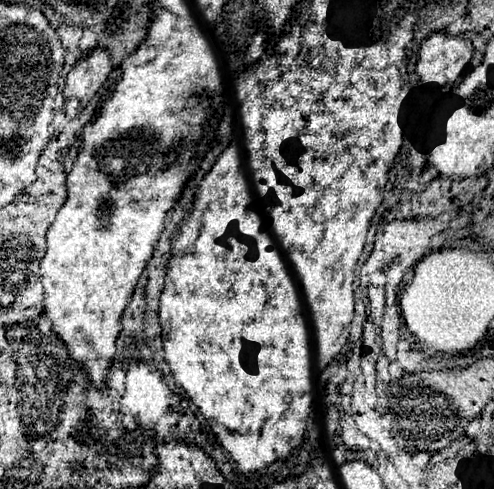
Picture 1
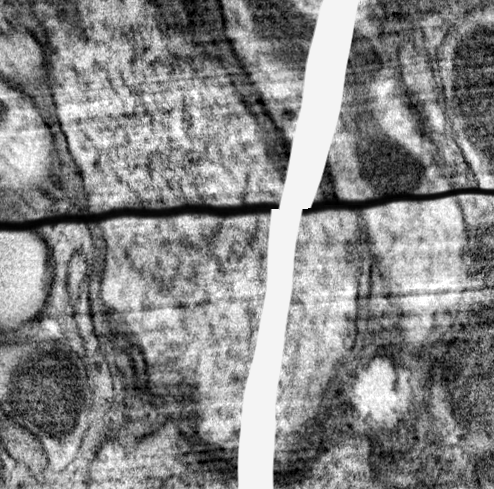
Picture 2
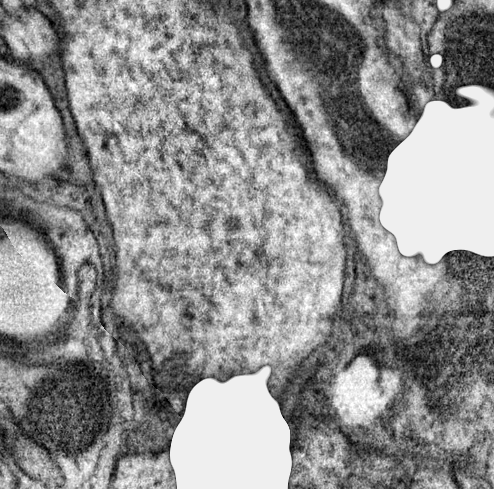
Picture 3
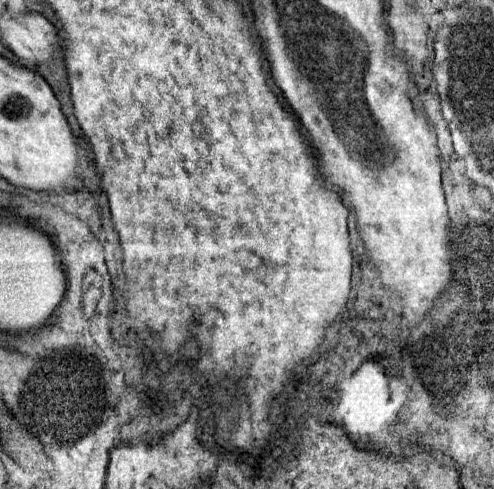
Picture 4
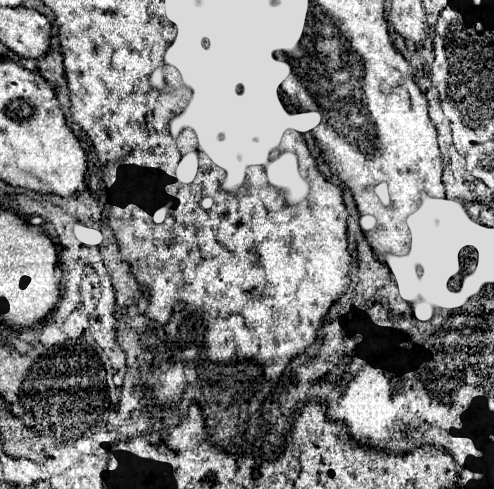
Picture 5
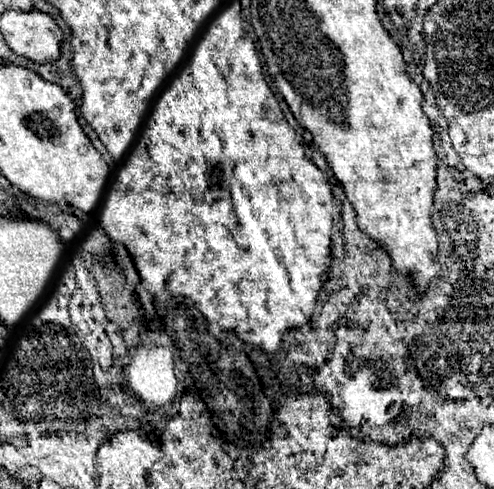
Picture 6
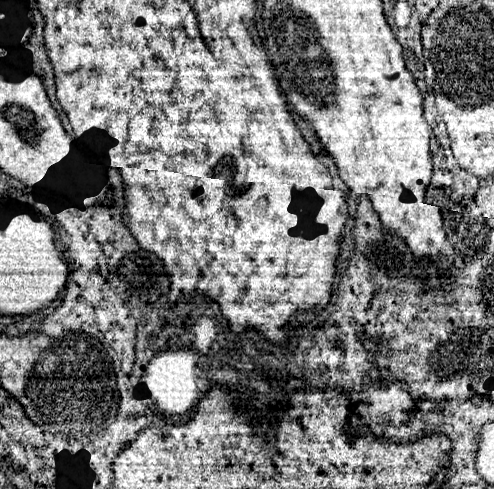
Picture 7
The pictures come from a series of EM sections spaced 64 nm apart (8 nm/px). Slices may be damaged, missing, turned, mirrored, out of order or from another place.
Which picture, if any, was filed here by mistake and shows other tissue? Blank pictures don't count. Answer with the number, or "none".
none

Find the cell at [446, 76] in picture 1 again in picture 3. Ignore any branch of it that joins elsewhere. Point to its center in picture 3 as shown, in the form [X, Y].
[31, 37]

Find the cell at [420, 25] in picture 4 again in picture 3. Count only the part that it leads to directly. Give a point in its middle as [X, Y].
[402, 35]

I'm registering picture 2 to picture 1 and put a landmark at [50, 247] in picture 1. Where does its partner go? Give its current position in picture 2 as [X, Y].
[465, 244]

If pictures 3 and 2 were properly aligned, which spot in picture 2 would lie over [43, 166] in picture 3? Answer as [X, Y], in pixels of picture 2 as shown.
[38, 184]

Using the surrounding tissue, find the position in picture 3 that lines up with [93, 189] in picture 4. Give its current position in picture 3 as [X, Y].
[87, 182]

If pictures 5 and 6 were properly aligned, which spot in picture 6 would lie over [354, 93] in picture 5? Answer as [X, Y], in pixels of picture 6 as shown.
[342, 86]

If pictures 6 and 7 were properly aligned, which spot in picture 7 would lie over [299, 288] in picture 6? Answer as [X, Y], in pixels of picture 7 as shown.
[315, 294]

